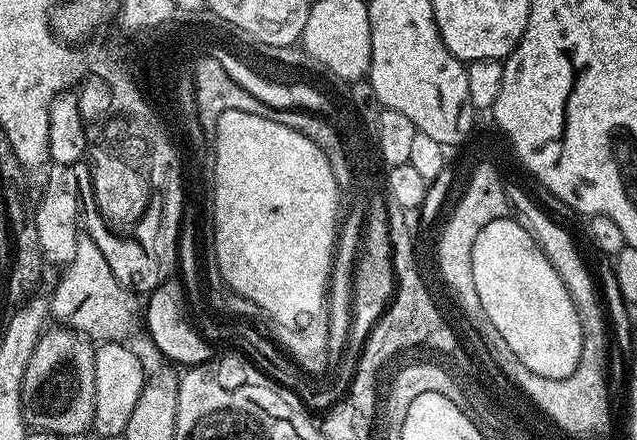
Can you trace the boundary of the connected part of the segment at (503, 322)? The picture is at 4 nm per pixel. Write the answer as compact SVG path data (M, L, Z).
M512 217L497 218L492 220L492 224L484 224L480 236L476 236L476 240L472 244L472 280L475 281L476 293L480 298L480 303L483 304L484 310L487 312L488 320L492 321L497 331L504 336L504 344L508 344L512 348L512 352L516 352L516 355L520 356L520 364L524 368L536 372L536 376L544 376L545 378L567 378L572 376L572 372L576 372L576 364L580 360L581 352L582 319L579 307L575 306L574 301L571 300L570 287L562 283L561 274L556 272L556 268L552 268L552 264L544 256L544 252L534 242L532 236Z

